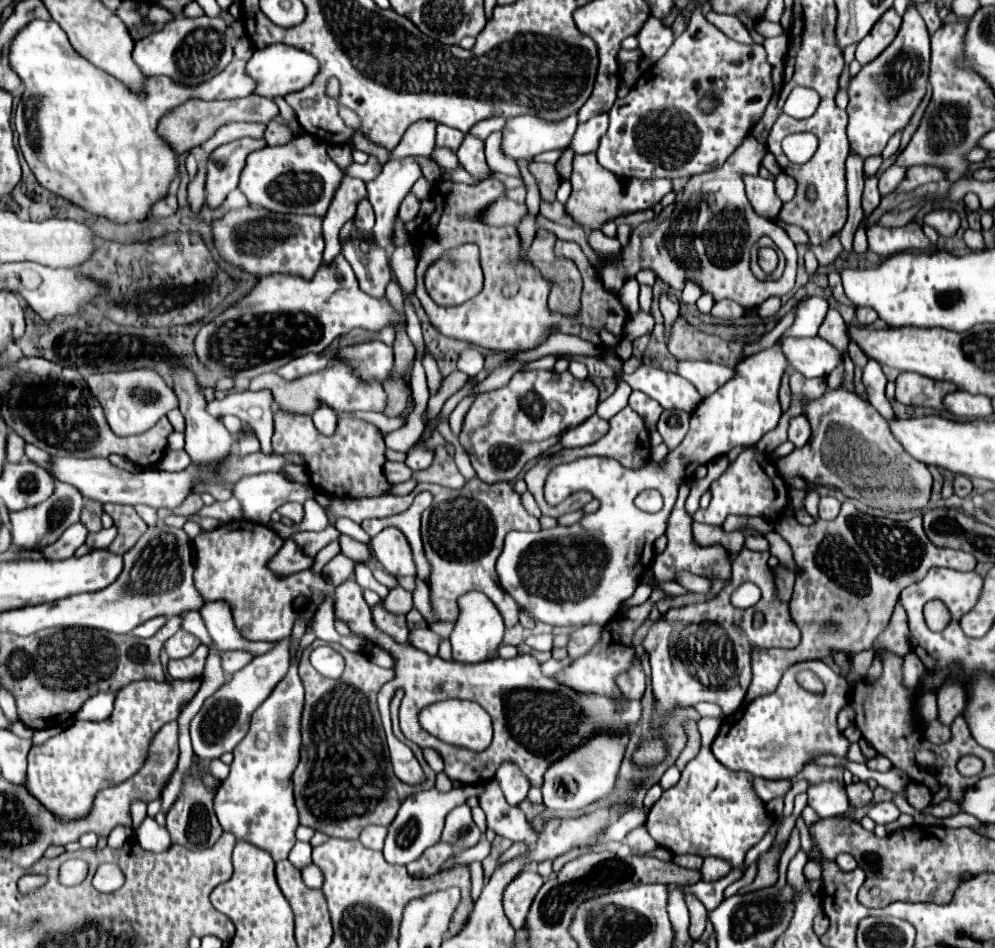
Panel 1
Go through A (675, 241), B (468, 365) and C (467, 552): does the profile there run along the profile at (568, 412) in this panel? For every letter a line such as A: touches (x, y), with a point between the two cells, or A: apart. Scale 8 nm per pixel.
A: apart
B: apart
C: touches (492, 483)

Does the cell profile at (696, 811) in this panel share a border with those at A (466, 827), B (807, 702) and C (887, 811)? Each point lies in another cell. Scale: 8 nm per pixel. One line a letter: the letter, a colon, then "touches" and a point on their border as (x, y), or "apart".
A: apart
B: touches (728, 767)
C: apart

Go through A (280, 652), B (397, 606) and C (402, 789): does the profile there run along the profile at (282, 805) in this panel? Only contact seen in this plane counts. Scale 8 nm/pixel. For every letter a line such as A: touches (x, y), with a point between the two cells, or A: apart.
A: touches (262, 703)
B: apart
C: touches (300, 745)

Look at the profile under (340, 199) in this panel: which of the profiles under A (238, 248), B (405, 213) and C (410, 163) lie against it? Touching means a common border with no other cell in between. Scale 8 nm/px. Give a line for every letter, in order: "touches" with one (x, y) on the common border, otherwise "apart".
A: touches (324, 241)
B: apart
C: touches (366, 190)

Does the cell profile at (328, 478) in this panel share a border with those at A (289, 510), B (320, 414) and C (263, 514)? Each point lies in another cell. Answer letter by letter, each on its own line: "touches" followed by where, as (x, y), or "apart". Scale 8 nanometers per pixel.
A: apart
B: touches (320, 431)
C: touches (313, 486)

